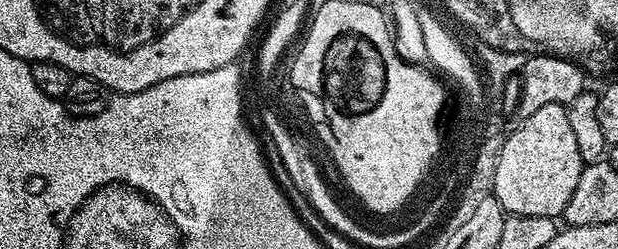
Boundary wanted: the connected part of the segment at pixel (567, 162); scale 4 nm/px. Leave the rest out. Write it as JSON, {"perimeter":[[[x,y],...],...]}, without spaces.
{"perimeter":[[[548,104],[533,116],[521,119],[515,131],[506,136],[500,152],[502,161],[497,165],[493,197],[498,199],[507,215],[544,216],[557,219],[564,212],[580,180],[583,163],[568,112],[560,104]]]}

